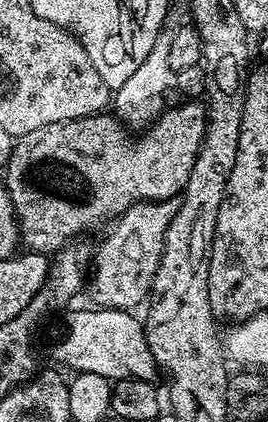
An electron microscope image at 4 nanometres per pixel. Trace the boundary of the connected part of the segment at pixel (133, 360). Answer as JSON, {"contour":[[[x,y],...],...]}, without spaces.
{"contour":[[[89,307],[90,309],[72,309],[64,317],[66,333],[60,343],[53,349],[55,359],[71,372],[97,373],[105,379],[117,381],[120,379],[148,380],[155,382],[160,375],[158,363],[152,357],[148,347],[145,326],[134,317],[134,313],[123,309],[108,309]]]}

